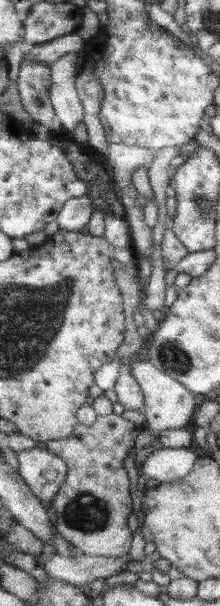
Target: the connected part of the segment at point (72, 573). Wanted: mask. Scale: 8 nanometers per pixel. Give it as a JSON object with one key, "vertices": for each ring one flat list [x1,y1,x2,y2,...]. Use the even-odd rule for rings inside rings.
{"vertices":[[56,552,42,561,45,571,49,575,78,587,90,586,96,578,116,575,123,571,130,561,133,563,129,555,106,557,104,555,86,555,83,552,78,552,74,557,62,557]]}

